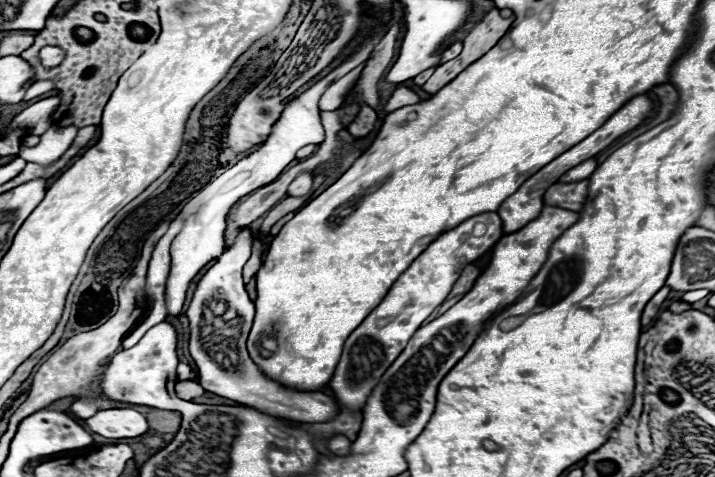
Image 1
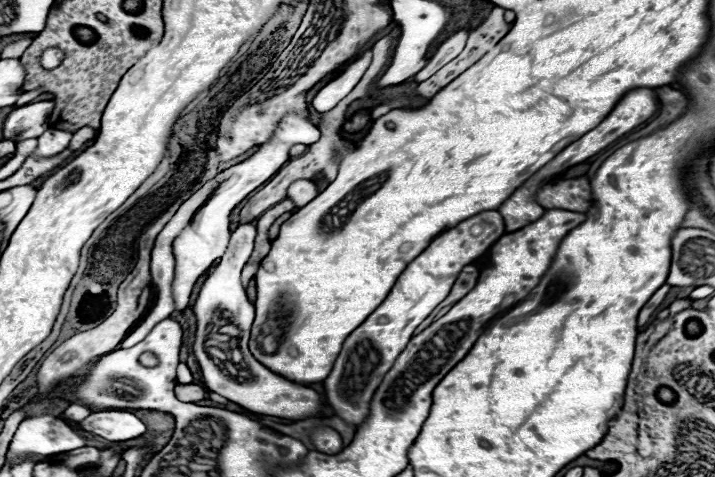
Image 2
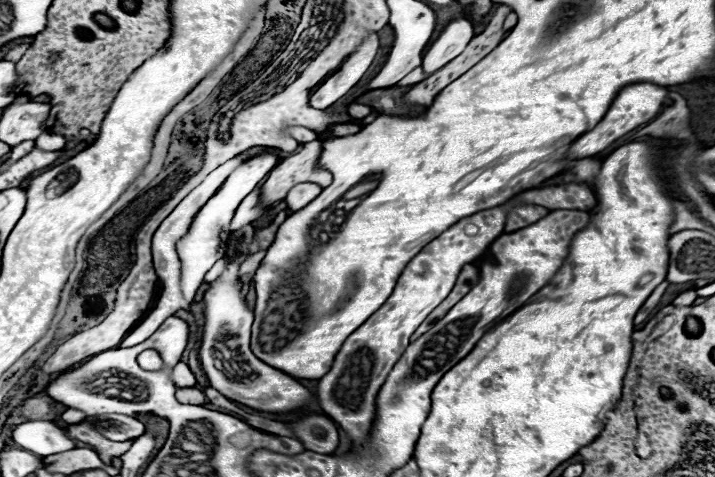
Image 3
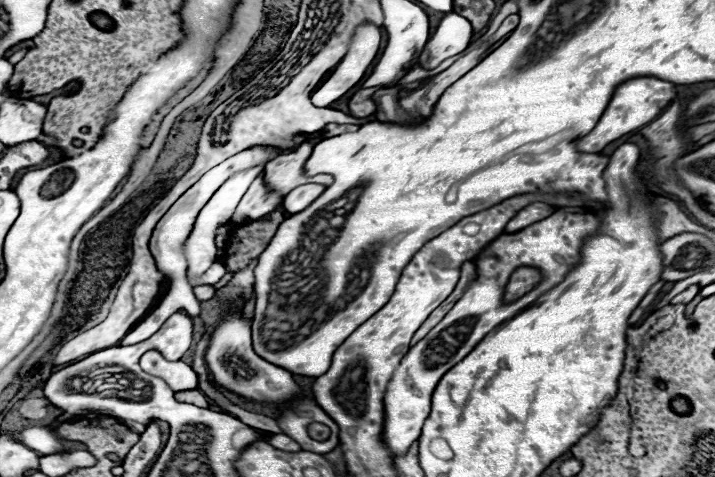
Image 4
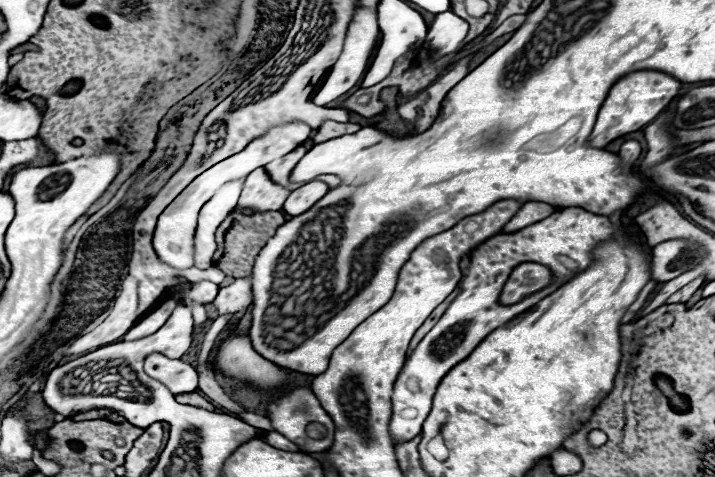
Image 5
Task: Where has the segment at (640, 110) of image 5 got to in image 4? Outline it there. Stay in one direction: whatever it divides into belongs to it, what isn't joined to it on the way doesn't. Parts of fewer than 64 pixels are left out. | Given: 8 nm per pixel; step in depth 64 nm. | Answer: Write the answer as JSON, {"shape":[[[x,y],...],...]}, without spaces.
{"shape":[[[640,76],[640,78],[626,80],[624,84],[620,84],[614,90],[612,100],[608,102],[596,128],[578,142],[578,150],[580,152],[600,152],[602,148],[606,148],[610,142],[618,140],[620,136],[650,124],[672,102],[674,96],[676,96],[676,84],[672,84],[672,82],[666,82],[666,80],[660,80],[654,76],[648,76],[648,78]]]}

